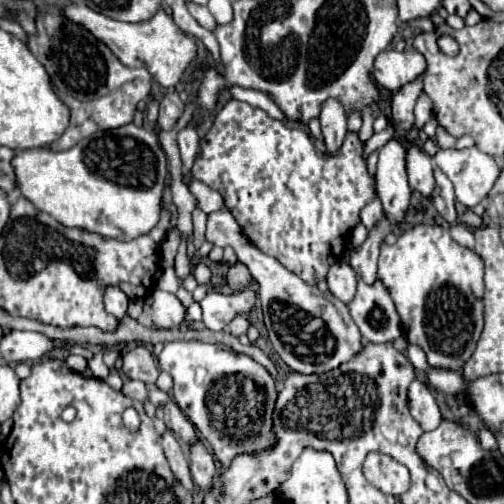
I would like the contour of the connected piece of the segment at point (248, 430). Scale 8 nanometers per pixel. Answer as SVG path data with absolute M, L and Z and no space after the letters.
M173 341L161 351L159 369L173 377L173 399L199 431L223 469L241 453L259 453L275 445L273 411L277 399L275 379L245 353L235 353L221 343Z

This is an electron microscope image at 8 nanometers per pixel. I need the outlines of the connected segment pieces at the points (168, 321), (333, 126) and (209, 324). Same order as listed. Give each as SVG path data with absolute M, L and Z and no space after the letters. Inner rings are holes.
M157 289L157 291L153 291L151 317L153 317L153 323L161 329L179 327L185 317L185 307L173 293Z
M327 99L323 103L319 121L321 121L321 131L323 131L323 141L325 141L327 153L337 155L343 145L343 139L347 135L347 115L345 115L343 107L339 105L339 101Z
M243 289L237 295L221 295L217 291L207 293L201 301L203 309L203 325L213 331L225 329L225 325L239 313L249 313L255 305L257 293L253 289Z

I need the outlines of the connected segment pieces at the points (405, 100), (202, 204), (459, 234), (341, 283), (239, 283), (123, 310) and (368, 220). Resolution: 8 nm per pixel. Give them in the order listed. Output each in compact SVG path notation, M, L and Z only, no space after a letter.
M419 77L419 81L413 81L411 85L405 85L403 89L399 89L393 99L391 99L391 119L395 123L397 129L401 131L409 131L413 127L413 107L417 97L423 91L423 79Z
M193 179L189 183L189 189L191 193L197 197L197 207L203 209L205 213L213 213L213 211L219 211L225 207L225 201L223 197L217 193L217 191L211 191L207 185L203 185L201 181Z
M455 223L455 225L449 227L449 233L451 233L451 237L453 237L459 245L465 245L465 247L469 247L469 249L475 247L473 229L469 229L467 225L459 225L459 223Z
M333 263L327 273L327 285L337 299L341 299L343 303L349 303L357 291L355 271L351 269L349 263Z
M235 263L235 265L229 269L227 279L229 279L231 289L235 289L235 291L239 291L239 289L251 285L251 281L253 281L251 275L249 275L249 269L247 269L245 265L241 265L241 263Z
M115 287L107 289L107 293L105 293L105 311L111 313L117 321L127 317L127 305L129 305L129 299L121 289L115 289Z
M375 193L373 201L369 201L363 209L361 209L361 223L371 229L371 225L375 225L375 221L379 221L379 217L383 215L383 205L381 205L381 199L379 195Z

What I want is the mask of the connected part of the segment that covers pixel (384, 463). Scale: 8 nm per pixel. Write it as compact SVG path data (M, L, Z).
M369 453L363 463L363 473L383 493L399 497L409 489L407 469L383 453Z

